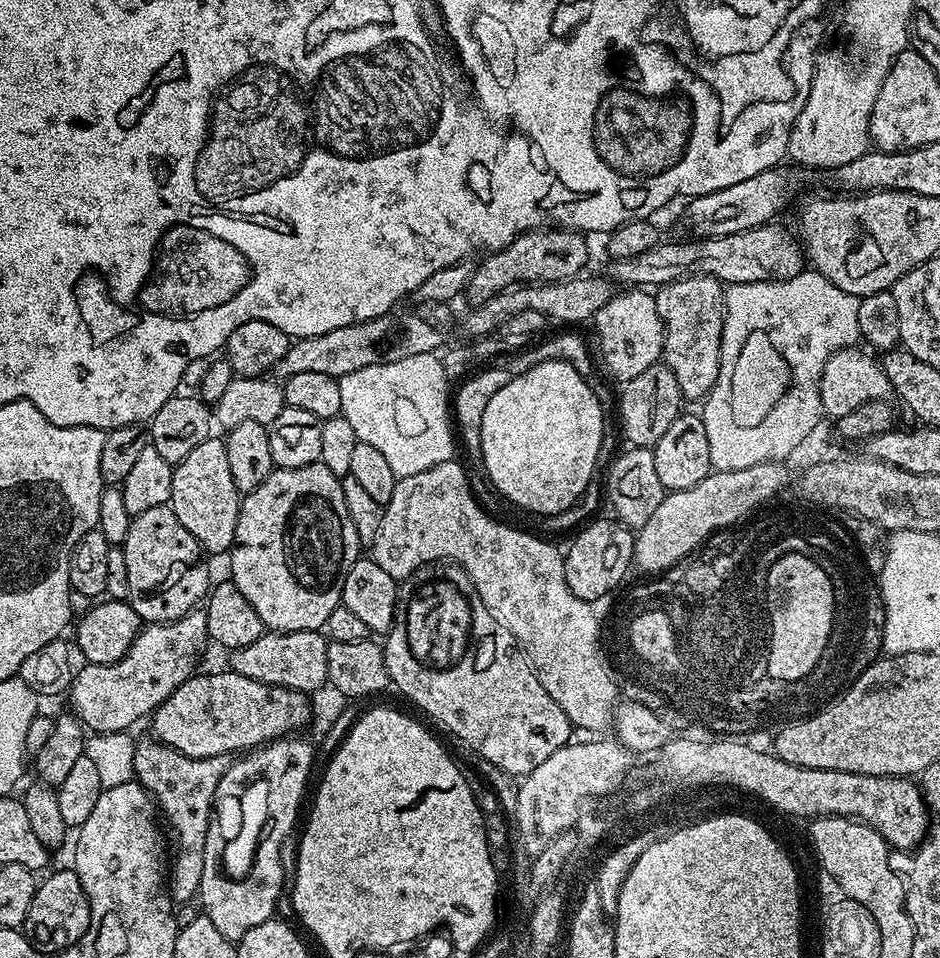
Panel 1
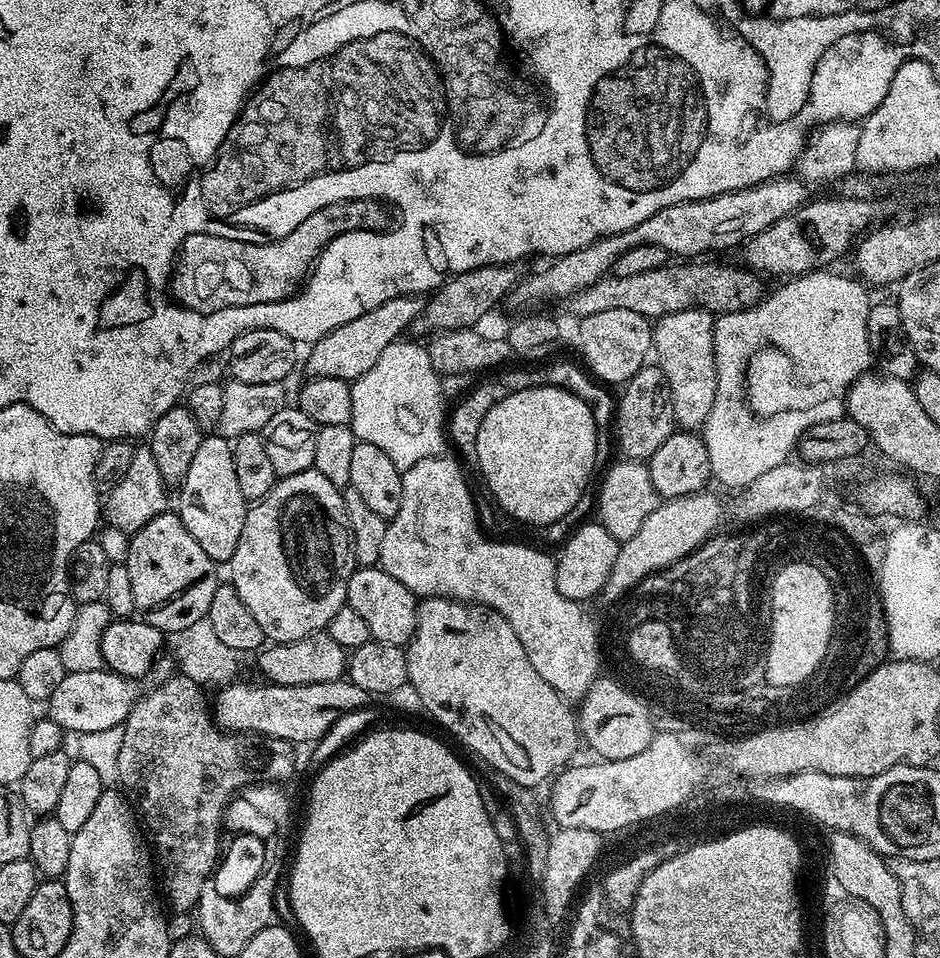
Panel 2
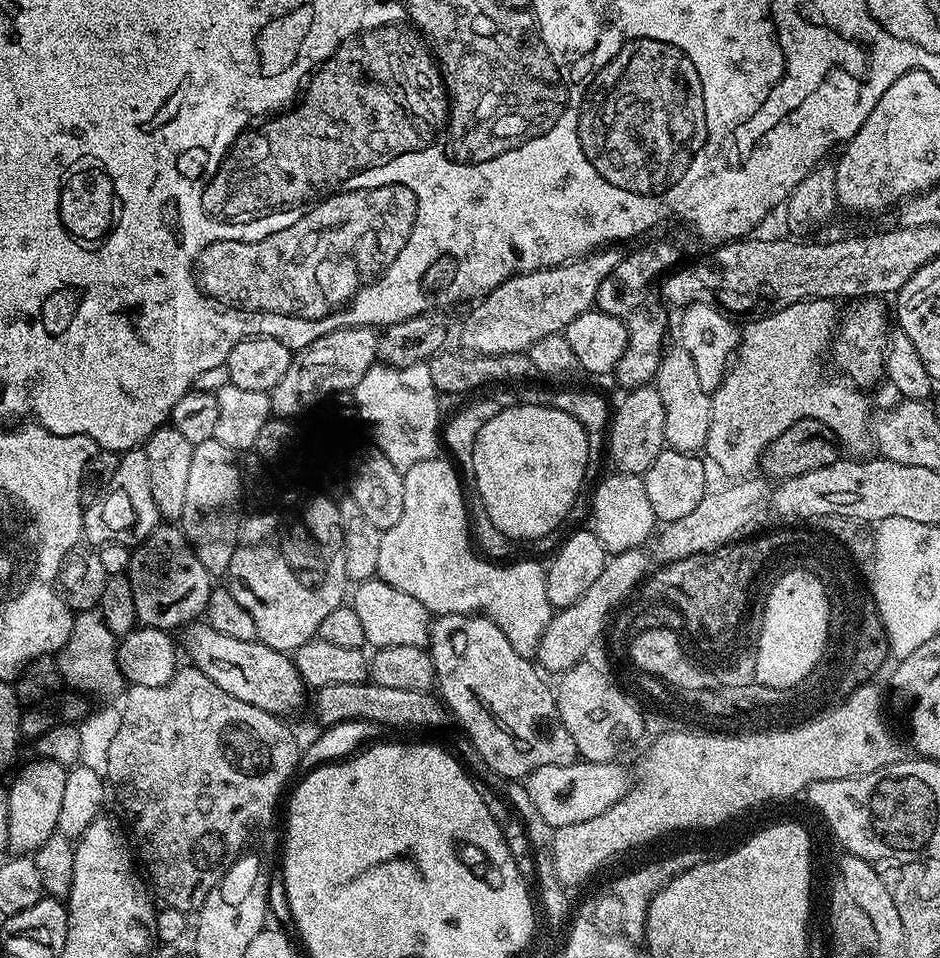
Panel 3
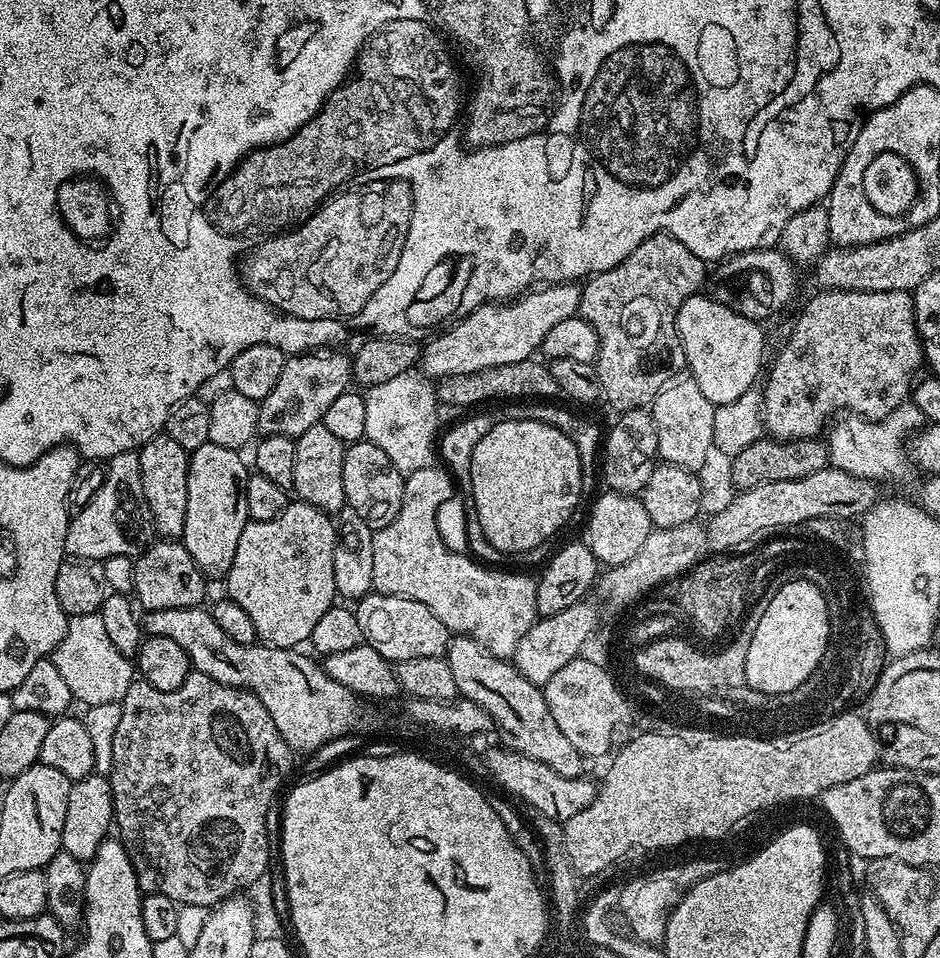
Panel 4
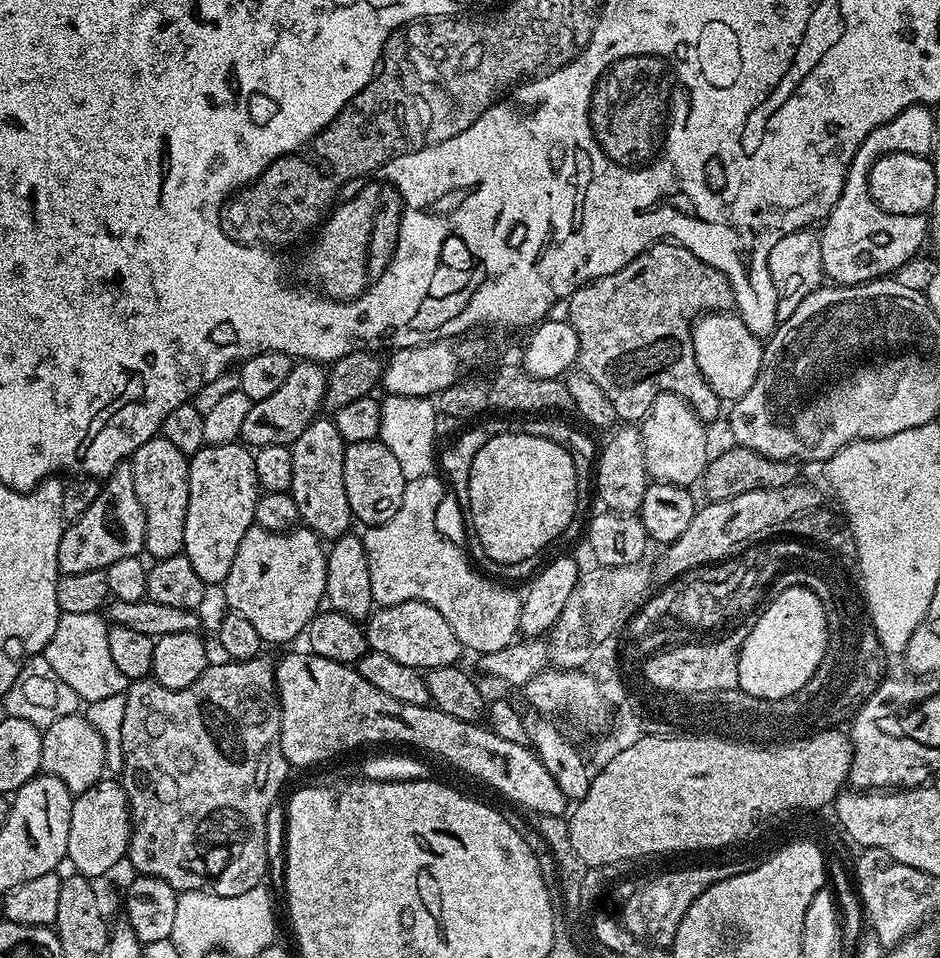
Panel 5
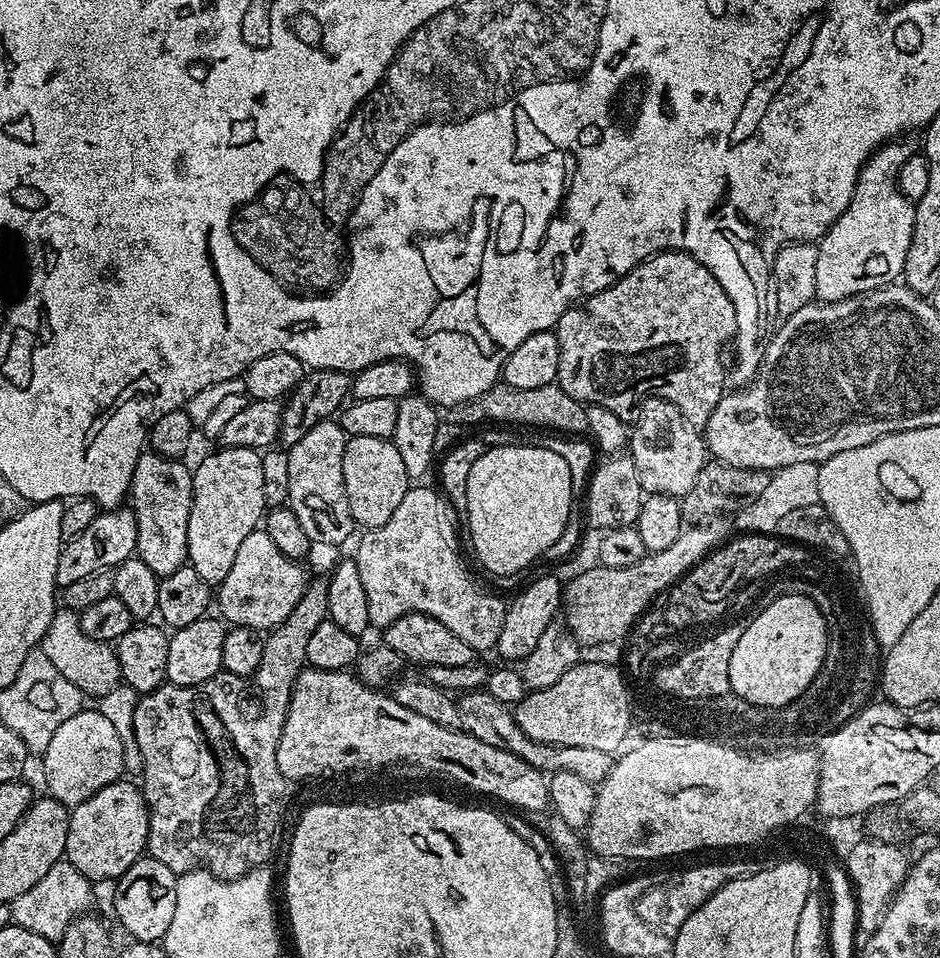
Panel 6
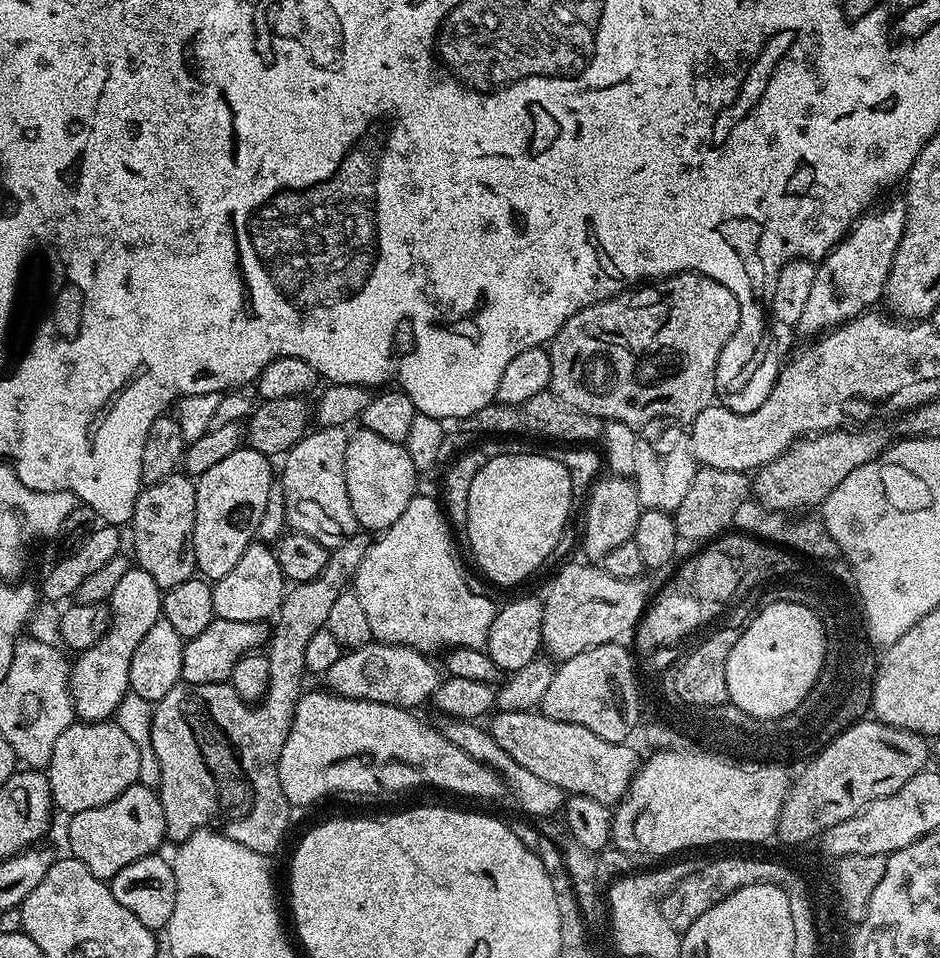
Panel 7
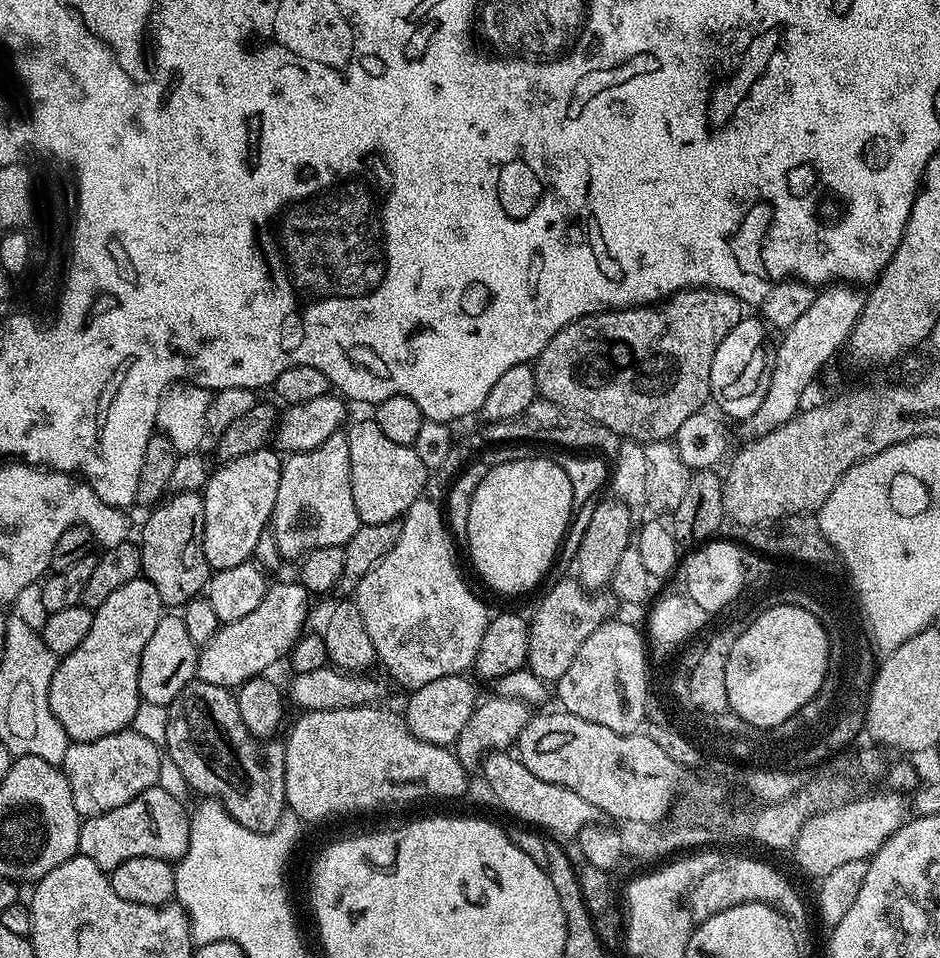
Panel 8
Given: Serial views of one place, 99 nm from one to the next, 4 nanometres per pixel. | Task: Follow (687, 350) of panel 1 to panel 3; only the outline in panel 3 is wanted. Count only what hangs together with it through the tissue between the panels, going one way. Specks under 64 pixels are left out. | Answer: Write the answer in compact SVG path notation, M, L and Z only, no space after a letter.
M681 346L665 347L656 371L654 387L662 394L662 406L666 410L665 445L679 452L699 453L708 443L712 397L706 390L702 390L697 367L686 349Z

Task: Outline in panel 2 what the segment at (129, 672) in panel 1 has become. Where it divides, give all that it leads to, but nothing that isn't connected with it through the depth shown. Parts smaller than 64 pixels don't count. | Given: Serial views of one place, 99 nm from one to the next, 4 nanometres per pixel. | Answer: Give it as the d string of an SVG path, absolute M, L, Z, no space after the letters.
M104 668L68 672L46 702L47 719L58 722L58 726L62 726L68 734L90 734L93 730L110 730L110 726L121 726L142 695L142 688L136 684L139 683L135 679L119 676L117 672Z

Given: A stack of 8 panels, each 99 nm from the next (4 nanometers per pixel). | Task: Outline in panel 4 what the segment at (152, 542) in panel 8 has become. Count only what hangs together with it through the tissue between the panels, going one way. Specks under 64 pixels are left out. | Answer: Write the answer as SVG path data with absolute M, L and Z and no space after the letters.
M166 434L150 438L150 442L142 445L138 451L142 466L142 494L146 494L146 506L150 510L153 529L164 538L183 537L190 453Z

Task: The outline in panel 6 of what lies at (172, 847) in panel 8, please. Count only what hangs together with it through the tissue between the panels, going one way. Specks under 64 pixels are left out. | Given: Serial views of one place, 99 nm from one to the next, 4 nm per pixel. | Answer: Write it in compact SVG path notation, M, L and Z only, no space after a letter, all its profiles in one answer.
M128 778L102 786L98 794L69 811L64 854L87 880L119 880L136 860L145 855L147 846L148 807L139 783L132 781L131 784Z

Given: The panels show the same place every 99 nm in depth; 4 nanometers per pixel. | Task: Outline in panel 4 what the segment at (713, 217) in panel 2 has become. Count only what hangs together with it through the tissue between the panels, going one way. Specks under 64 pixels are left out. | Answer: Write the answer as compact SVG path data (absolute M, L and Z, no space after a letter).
M576 282L536 286L507 302L478 306L467 316L457 319L449 332L441 331L436 334L441 336L423 345L419 371L428 378L447 378L533 359L541 351L546 334L550 334L558 322L566 322L566 318L579 313L580 289L581 285Z

